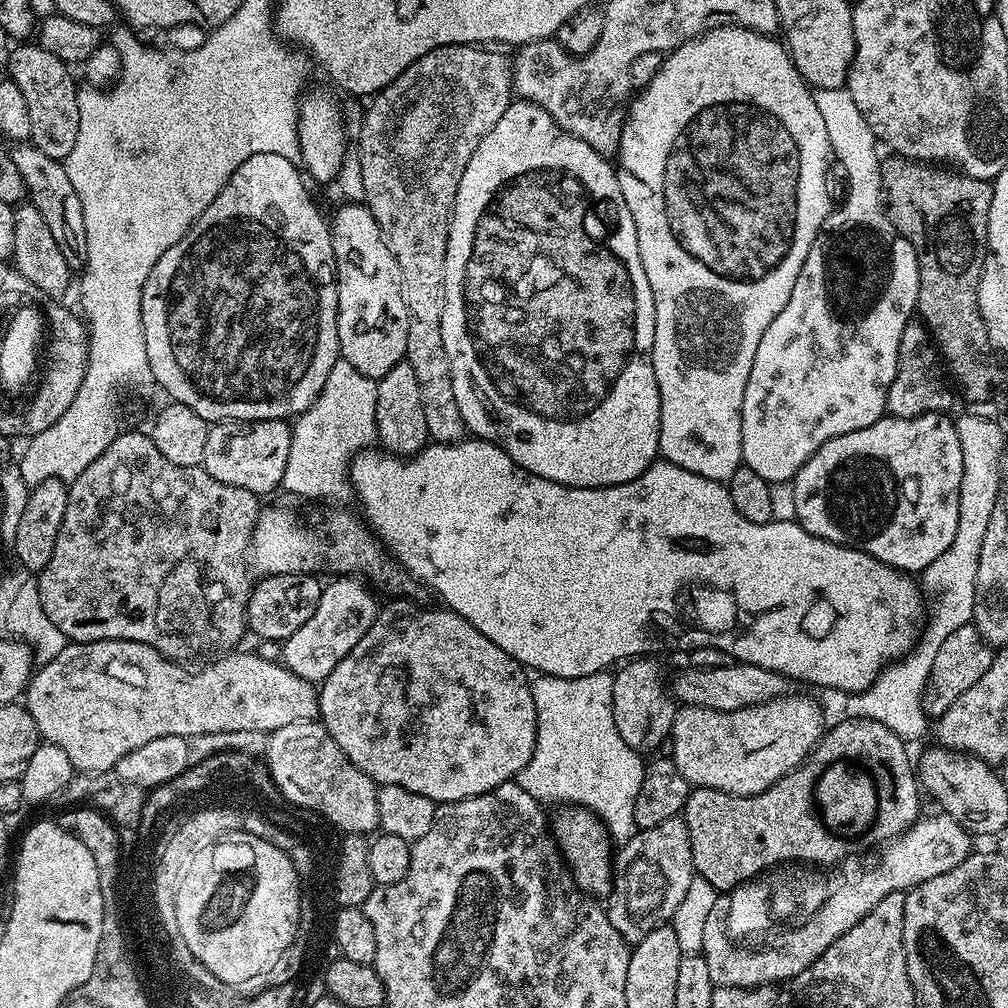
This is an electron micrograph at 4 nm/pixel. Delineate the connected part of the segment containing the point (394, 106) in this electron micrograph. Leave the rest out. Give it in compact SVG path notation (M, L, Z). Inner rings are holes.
M470 44L427 52L371 97L372 105L360 124L363 203L372 211L400 267L402 298L408 311L406 362L414 366L418 377L426 430L438 444L454 444L466 436L464 419L454 402L446 346L442 346L444 267L448 223L462 170L466 170L470 154L478 150L478 142L514 103L512 60L500 52Z

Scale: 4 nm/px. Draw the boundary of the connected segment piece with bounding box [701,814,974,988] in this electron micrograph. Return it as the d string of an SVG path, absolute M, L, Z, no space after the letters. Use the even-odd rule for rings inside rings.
M947 814L939 815L932 816L929 820L927 818L917 820L911 828L907 828L904 833L896 837L883 849L885 852L880 864L874 865L869 872L858 873L853 880L848 880L845 884L838 885L837 888L835 885L829 891L828 897L825 898L823 904L808 916L810 918L805 924L800 924L797 928L789 927L784 930L789 930L789 932L784 932L781 936L774 937L765 948L760 948L757 952L747 952L746 949L739 948L739 946L744 946L741 946L730 936L727 928L727 918L731 900L729 895L718 894L709 915L707 915L702 933L704 940L701 953L706 958L713 983L719 987L762 988L779 985L779 980L791 982L795 980L798 974L802 974L802 970L810 967L831 944L838 942L838 938L842 938L842 934L846 934L846 930L850 930L850 926L858 926L858 922L862 918L866 918L866 914L870 914L870 910L874 910L874 906L878 906L878 902L882 902L882 898L886 898L886 894L907 893L908 889L916 888L922 882L930 882L930 878L938 878L938 874L946 874L946 870L954 870L954 866L958 866L958 862L962 862L972 855L974 836L960 821L952 816Z

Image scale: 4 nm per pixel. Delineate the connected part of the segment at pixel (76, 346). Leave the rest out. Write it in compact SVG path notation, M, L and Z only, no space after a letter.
M59 299L53 304L48 304L48 316L52 316L52 332L56 332L52 340L56 340L56 344L52 344L52 372L48 372L48 380L44 380L44 388L40 388L40 400L36 400L36 408L32 408L32 416L28 416L32 437L46 430L54 422L58 422L62 414L66 414L66 406L70 406L74 394L78 394L78 386L82 386L84 371L88 368L89 340L85 321L79 315L76 317Z

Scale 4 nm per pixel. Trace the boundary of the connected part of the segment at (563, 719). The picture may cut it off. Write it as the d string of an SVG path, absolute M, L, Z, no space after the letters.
M605 670L582 678L558 678L557 676L537 675L531 681L534 710L536 711L536 745L528 765L516 775L515 783L526 790L536 800L547 802L551 796L564 800L565 805L589 808L600 817L608 835L613 841L623 842L635 836L638 829L634 822L634 802L642 786L646 760L618 734L614 726L612 709L613 673Z

